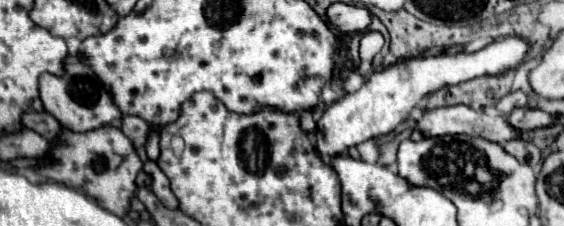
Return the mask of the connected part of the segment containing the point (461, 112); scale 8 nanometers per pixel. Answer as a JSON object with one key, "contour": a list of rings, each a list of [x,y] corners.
{"contour":[[[446,106],[426,110],[422,118],[416,120],[416,128],[424,138],[466,134],[480,136],[496,144],[522,138],[522,132],[516,130],[504,116],[488,116],[484,112],[472,110],[470,106]]]}

